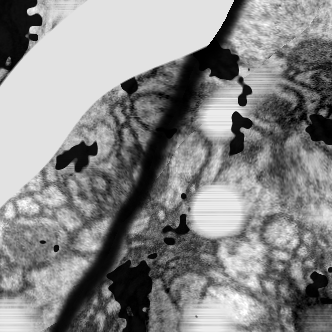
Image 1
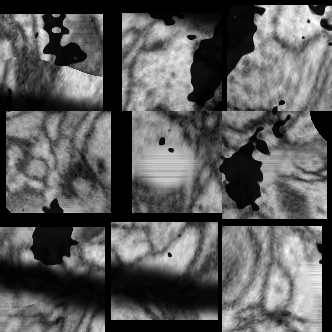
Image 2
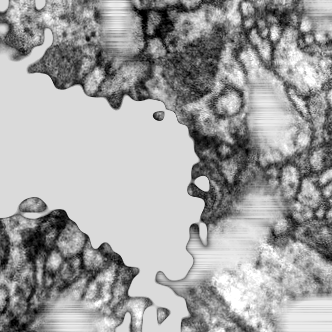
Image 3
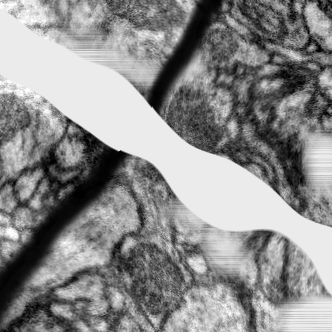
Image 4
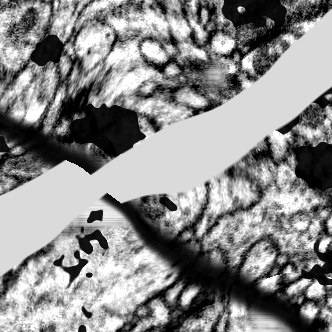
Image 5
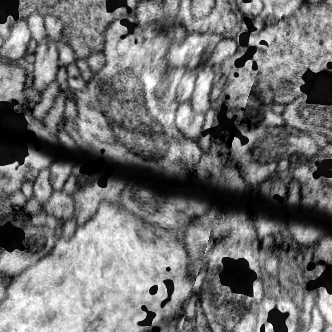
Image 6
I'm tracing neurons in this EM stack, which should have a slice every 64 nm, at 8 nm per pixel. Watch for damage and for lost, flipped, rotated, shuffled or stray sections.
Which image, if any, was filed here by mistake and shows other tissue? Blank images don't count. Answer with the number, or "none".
2

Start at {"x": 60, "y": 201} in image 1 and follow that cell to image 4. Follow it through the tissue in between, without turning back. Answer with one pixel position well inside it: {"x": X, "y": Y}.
{"x": 6, "y": 201}

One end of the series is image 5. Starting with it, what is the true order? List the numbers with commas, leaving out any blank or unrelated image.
5, 1, 3, 6, 4

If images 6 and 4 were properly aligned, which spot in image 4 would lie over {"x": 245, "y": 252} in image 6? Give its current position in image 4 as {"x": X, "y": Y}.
{"x": 162, "y": 248}

